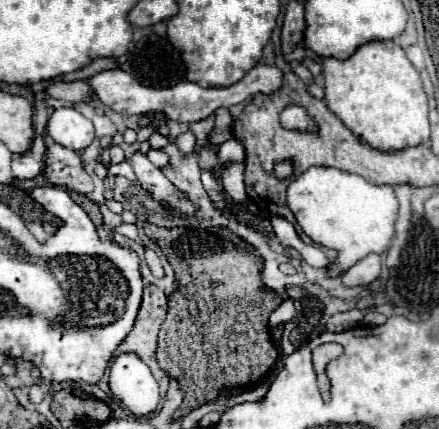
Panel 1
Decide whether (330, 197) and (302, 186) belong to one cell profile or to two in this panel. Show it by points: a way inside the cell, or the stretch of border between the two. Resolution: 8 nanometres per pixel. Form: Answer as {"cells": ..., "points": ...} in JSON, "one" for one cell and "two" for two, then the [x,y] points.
{"cells":"one","points":[[316,190]]}

